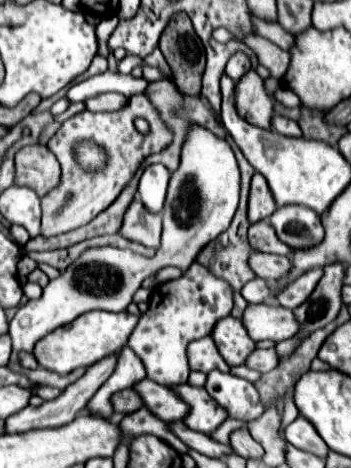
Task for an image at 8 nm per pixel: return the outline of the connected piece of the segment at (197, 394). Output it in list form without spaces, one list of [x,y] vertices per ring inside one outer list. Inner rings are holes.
[[[188,383],[188,385],[176,385],[176,389],[172,391],[176,391],[178,397],[184,397],[184,401],[188,401],[190,413],[188,413],[188,421],[184,423],[194,431],[210,433],[228,417],[226,411],[208,397],[206,389]]]

